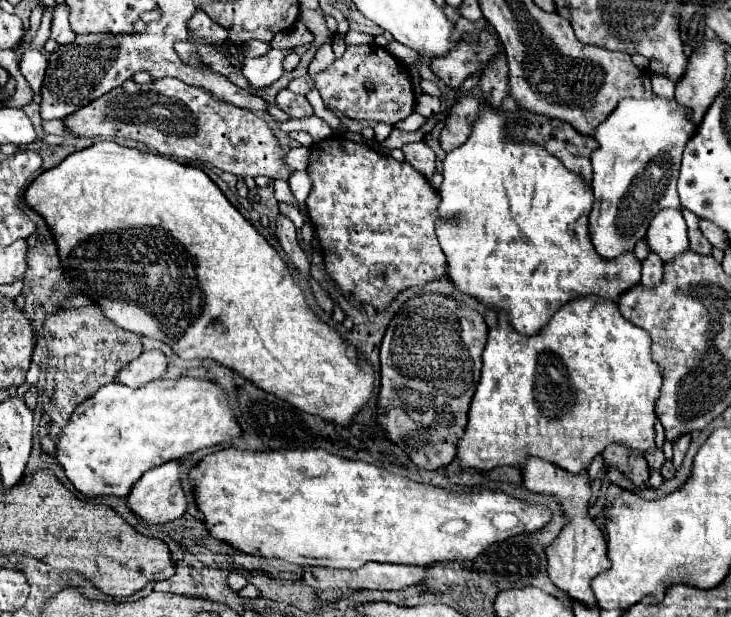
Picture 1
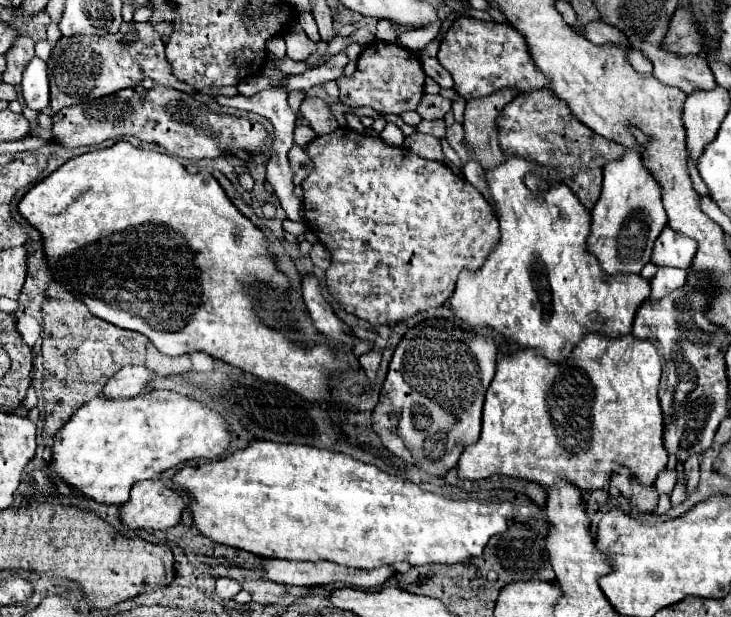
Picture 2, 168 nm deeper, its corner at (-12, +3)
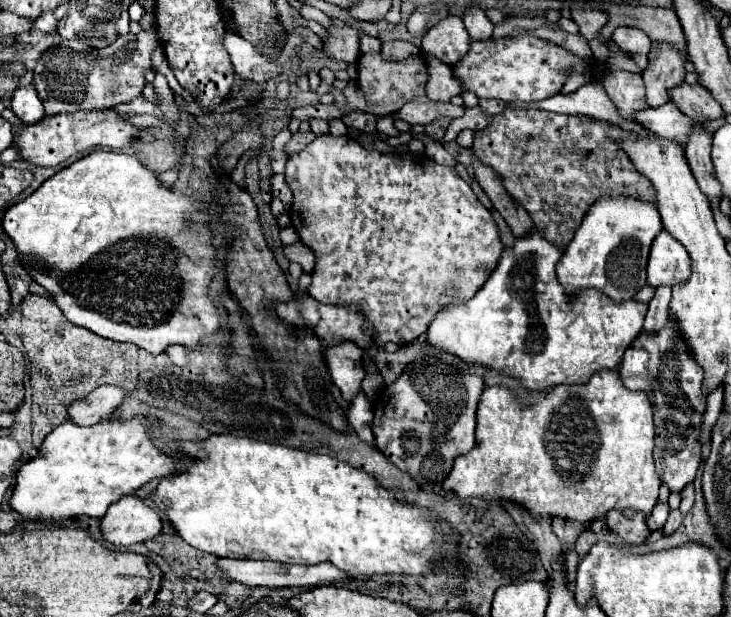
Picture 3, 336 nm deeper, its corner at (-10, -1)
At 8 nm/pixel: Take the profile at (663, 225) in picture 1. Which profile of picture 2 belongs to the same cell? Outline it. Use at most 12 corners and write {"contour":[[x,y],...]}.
{"contour":[[666,227],[654,243],[650,263],[688,271],[694,239]]}

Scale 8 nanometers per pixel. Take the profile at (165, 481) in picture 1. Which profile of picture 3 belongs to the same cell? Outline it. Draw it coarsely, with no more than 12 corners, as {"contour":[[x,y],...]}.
{"contour":[[138,495],[106,511],[106,541],[128,547],[162,531],[158,511]]}

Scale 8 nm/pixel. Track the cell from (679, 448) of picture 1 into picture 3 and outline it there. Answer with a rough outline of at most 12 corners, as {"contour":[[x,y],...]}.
{"contour":[[694,485],[682,489],[680,513],[686,513],[694,505]]}

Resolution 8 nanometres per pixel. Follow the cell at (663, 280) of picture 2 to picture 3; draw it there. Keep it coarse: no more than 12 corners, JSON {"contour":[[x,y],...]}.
{"contour":[[670,285],[656,287],[644,329],[662,329],[670,309]]}

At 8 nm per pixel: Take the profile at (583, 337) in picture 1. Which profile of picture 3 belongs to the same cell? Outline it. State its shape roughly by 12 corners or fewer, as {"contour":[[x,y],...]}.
{"contour":[[616,369],[486,387],[444,489],[596,519],[658,501],[652,403]]}

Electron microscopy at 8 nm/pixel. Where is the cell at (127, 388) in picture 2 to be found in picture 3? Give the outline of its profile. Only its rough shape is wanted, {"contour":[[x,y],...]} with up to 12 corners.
{"contour":[[100,385],[70,405],[70,419],[94,425],[108,419],[128,391]]}

